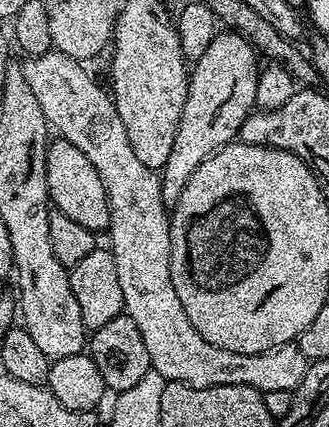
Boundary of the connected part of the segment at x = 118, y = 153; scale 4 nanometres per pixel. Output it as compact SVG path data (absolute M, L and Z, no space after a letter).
M52 51L27 57L22 67L48 126L54 132L56 129L62 140L73 143L73 147L97 167L97 175L101 175L105 183L111 216L109 248L117 263L123 307L126 316L137 323L141 339L145 339L152 370L166 381L180 381L198 389L248 385L262 394L296 389L301 379L305 379L309 364L298 344L273 347L257 355L241 355L213 347L213 343L201 339L197 327L189 323L189 315L185 315L185 307L181 307L181 299L177 299L177 290L173 287L171 213L169 205L163 202L165 194L160 174L137 159L133 147L129 147L125 123L121 123L121 115L117 115L110 92L87 74L88 66L69 55Z

